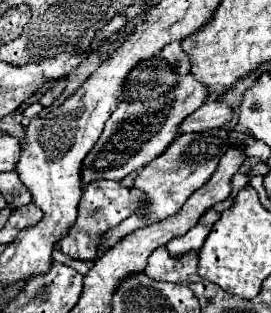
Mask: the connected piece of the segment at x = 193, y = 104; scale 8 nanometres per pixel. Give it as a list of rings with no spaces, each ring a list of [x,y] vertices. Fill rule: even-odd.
[[[192,74],[180,76],[180,82],[174,90],[160,96],[158,100],[148,102],[120,102],[114,114],[108,118],[102,136],[98,138],[96,146],[84,158],[82,164],[82,184],[86,186],[92,180],[122,180],[126,174],[146,166],[150,160],[160,156],[166,146],[176,138],[178,124],[192,114],[198,106],[202,106],[208,98],[208,90],[192,78]]]

